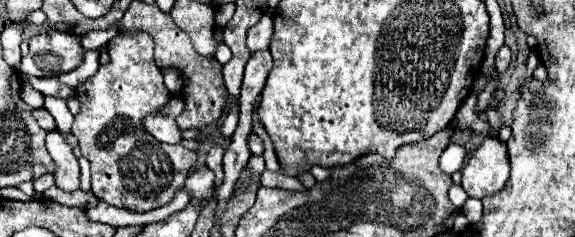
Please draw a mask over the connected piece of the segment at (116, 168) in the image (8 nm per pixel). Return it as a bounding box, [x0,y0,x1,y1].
[72,31,196,213]

